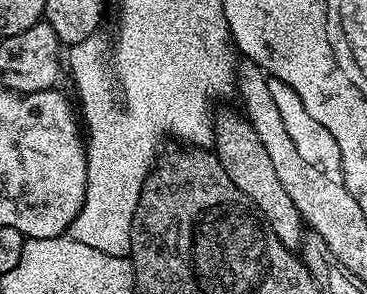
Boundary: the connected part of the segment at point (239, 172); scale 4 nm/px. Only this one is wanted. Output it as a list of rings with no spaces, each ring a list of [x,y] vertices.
[[[230,109],[217,110],[214,113],[214,143],[212,151],[220,159],[220,167],[232,179],[234,186],[241,191],[254,208],[266,220],[266,226],[284,243],[284,247],[297,250],[304,236],[304,222],[296,203],[288,196],[288,191],[280,184],[276,175],[276,167],[268,156],[264,143],[260,143],[260,135],[256,135],[254,125],[246,120],[241,112],[233,113]]]

